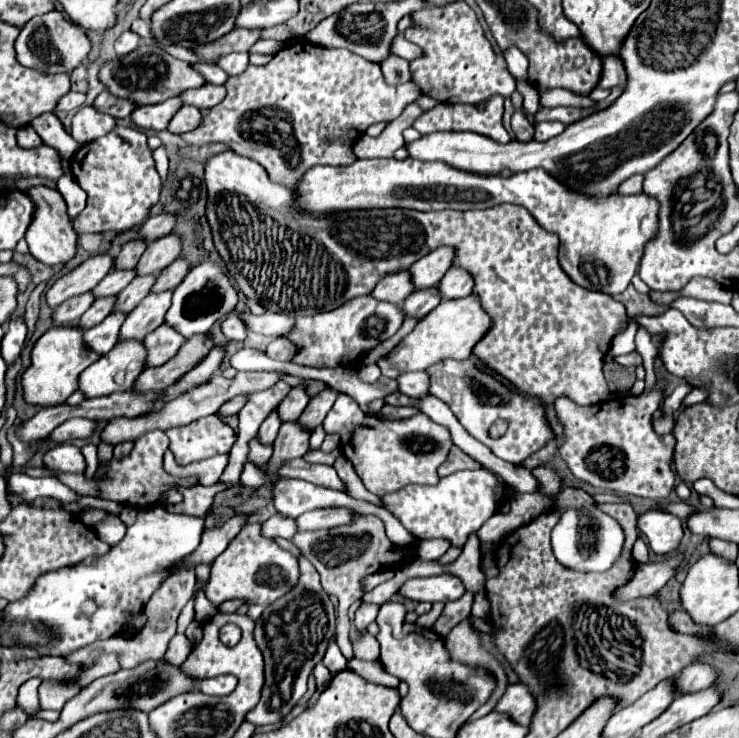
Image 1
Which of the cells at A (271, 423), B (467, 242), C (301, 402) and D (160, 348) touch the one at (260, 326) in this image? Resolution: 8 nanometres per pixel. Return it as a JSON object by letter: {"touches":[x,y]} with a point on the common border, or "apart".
{"A":"apart","B":{"touches":[281,313]},"C":"apart","D":"apart"}

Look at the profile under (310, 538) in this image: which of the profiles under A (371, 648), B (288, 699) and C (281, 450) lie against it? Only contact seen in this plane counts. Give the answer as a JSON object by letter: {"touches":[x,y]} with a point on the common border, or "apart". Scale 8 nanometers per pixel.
{"A":{"touches":[352,649]},"B":{"touches":[316,572]},"C":"apart"}

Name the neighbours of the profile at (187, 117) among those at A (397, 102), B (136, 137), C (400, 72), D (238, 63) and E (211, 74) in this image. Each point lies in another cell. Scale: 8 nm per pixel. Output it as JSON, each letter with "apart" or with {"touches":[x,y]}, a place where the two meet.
{"A":{"touches":[196,127]},"B":"apart","C":"apart","D":"apart","E":"apart"}

